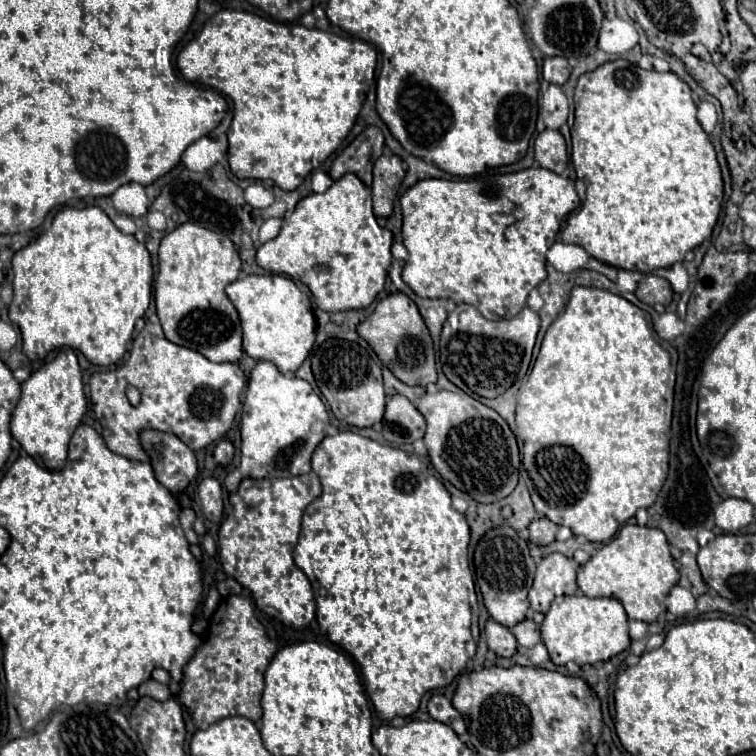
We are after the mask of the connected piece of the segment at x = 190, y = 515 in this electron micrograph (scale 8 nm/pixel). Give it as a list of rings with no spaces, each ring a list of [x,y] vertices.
[[[183,509],[183,511],[181,511],[181,527],[183,527],[187,539],[189,539],[191,543],[197,543],[197,533],[193,531],[193,521],[195,521],[193,509]]]

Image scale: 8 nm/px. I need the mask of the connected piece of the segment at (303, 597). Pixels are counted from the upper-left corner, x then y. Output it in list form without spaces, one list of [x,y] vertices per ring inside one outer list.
[[[315,471],[287,479],[243,479],[235,493],[229,493],[231,511],[219,527],[219,557],[227,575],[235,577],[241,587],[249,589],[255,605],[293,629],[303,629],[315,619],[315,599],[307,575],[293,563],[293,547],[301,531],[303,509],[321,495],[321,483]]]

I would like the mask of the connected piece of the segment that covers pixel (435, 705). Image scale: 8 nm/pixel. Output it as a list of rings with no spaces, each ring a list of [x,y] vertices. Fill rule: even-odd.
[[[433,695],[429,699],[429,715],[433,719],[449,725],[457,735],[463,735],[467,731],[461,713],[451,705],[451,701],[445,695]]]

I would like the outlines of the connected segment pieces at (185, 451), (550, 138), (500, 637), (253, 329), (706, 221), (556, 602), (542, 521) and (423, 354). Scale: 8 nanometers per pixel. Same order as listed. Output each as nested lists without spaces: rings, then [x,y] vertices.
[[[147,429],[141,433],[141,445],[151,457],[157,481],[171,493],[181,493],[197,477],[197,459],[179,437]]]
[[[545,129],[535,139],[535,159],[541,167],[561,175],[569,163],[567,145],[559,131]]]
[[[489,619],[487,625],[485,625],[485,633],[487,633],[487,645],[493,653],[497,653],[499,657],[507,657],[507,659],[515,655],[517,641],[507,627]]]
[[[241,275],[227,285],[225,293],[239,311],[245,353],[275,363],[283,375],[295,373],[315,343],[315,315],[309,297],[283,275]]]
[[[625,59],[609,61],[601,67],[597,67],[591,73],[585,73],[579,77],[579,83],[575,87],[575,123],[571,128],[571,162],[576,171],[577,177],[585,181],[587,185],[587,197],[581,209],[573,215],[569,215],[567,225],[561,233],[561,239],[565,243],[575,243],[583,247],[591,257],[597,261],[609,263],[619,269],[627,271],[657,271],[663,267],[671,267],[677,261],[685,259],[685,253],[691,251],[693,247],[701,245],[705,239],[711,237],[713,227],[717,223],[719,211],[721,211],[721,201],[723,201],[723,179],[721,179],[721,169],[717,163],[715,149],[703,131],[703,127],[697,121],[697,103],[693,99],[693,91],[685,81],[681,81],[675,73],[657,73],[657,71],[647,71],[637,67],[635,63],[629,63]]]
[[[583,593],[553,599],[551,609],[545,613],[545,621],[541,625],[541,637],[555,665],[565,665],[569,661],[577,665],[609,661],[621,651],[627,651],[631,645],[627,631],[627,613],[623,605],[617,599],[591,599]]]
[[[537,517],[533,519],[533,523],[529,525],[529,533],[531,533],[531,541],[535,545],[549,545],[555,541],[555,533],[557,533],[557,525],[551,523],[545,517]]]
[[[393,293],[393,295],[387,295],[385,299],[381,299],[377,303],[373,315],[357,325],[357,333],[373,347],[373,351],[377,353],[381,363],[399,381],[403,381],[407,385],[419,385],[419,387],[425,387],[427,383],[437,381],[431,335],[417,311],[417,305],[405,293]]]

